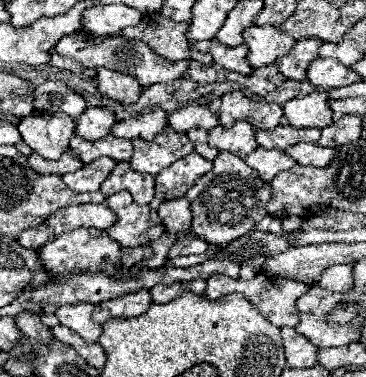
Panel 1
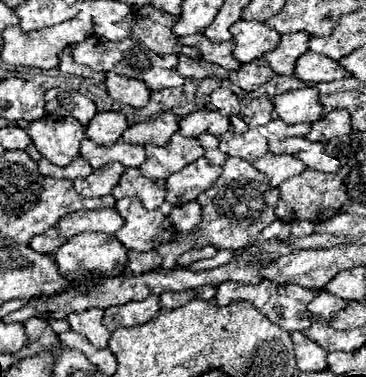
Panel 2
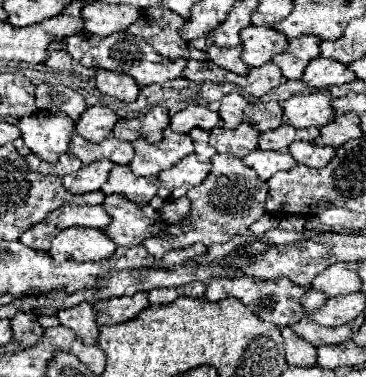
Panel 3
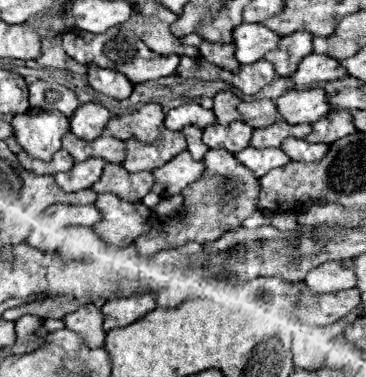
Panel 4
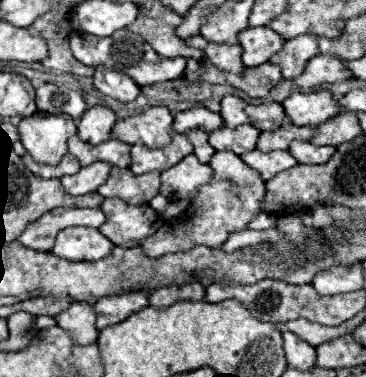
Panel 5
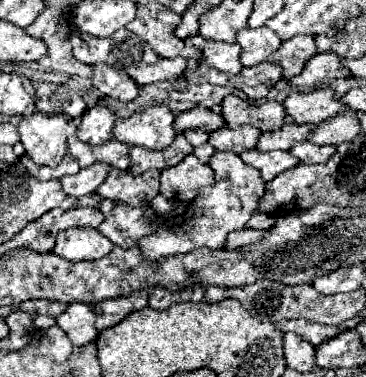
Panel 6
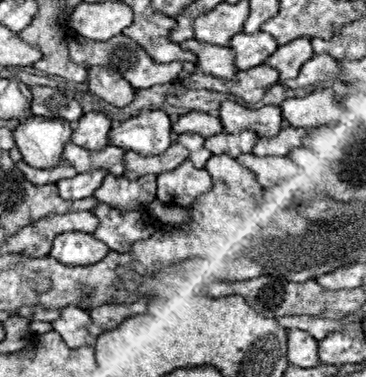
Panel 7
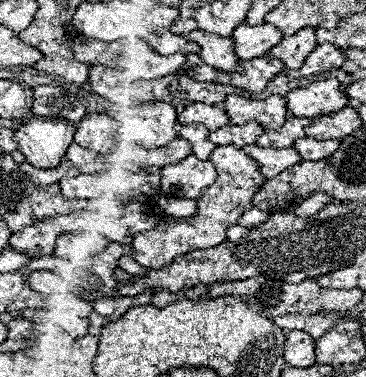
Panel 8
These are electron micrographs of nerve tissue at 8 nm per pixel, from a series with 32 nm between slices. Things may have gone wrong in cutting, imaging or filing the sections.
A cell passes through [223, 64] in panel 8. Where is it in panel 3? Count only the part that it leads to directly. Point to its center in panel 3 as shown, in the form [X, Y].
[229, 59]

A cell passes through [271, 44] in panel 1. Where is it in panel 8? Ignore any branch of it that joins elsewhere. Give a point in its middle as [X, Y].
[250, 43]

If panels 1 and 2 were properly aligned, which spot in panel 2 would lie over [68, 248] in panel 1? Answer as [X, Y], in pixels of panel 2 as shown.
[78, 253]

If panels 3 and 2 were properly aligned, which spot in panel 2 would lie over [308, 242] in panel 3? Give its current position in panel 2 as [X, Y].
[318, 247]

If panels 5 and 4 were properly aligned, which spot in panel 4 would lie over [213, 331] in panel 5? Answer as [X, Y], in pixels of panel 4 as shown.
[220, 334]

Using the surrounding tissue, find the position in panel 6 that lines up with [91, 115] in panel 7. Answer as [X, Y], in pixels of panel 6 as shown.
[95, 111]

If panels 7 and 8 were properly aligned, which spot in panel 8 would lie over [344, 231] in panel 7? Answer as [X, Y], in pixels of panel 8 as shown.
[341, 231]

